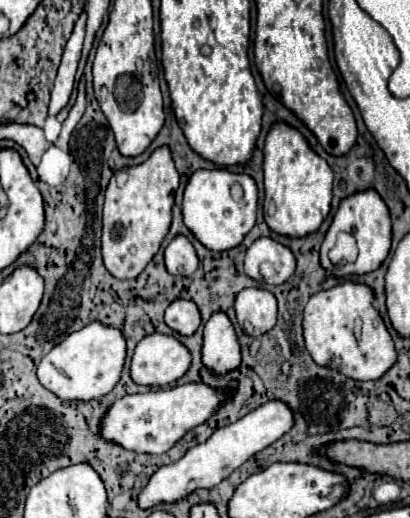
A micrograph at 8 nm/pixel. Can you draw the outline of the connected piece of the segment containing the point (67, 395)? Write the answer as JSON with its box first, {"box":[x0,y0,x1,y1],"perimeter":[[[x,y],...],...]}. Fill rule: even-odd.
{"box":[38,323,126,401],"perimeter":[[[90,323],[84,329],[70,333],[60,345],[56,345],[38,365],[38,381],[66,401],[90,401],[98,399],[118,383],[126,357],[126,341],[114,327],[102,323]]]}

